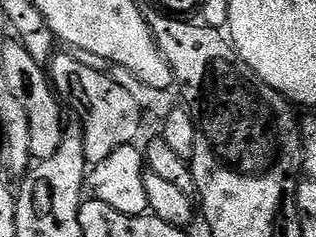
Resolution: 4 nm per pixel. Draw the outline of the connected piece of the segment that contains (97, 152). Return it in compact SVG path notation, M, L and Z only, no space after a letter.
M58 53L48 67L47 74L57 98L77 113L74 115L76 121L81 123L85 141L85 161L90 167L95 167L107 160L111 152L124 146L132 146L138 141L136 138L141 130L141 110L137 107L131 91L124 90L107 75L76 62L72 58L74 55L69 54Z

